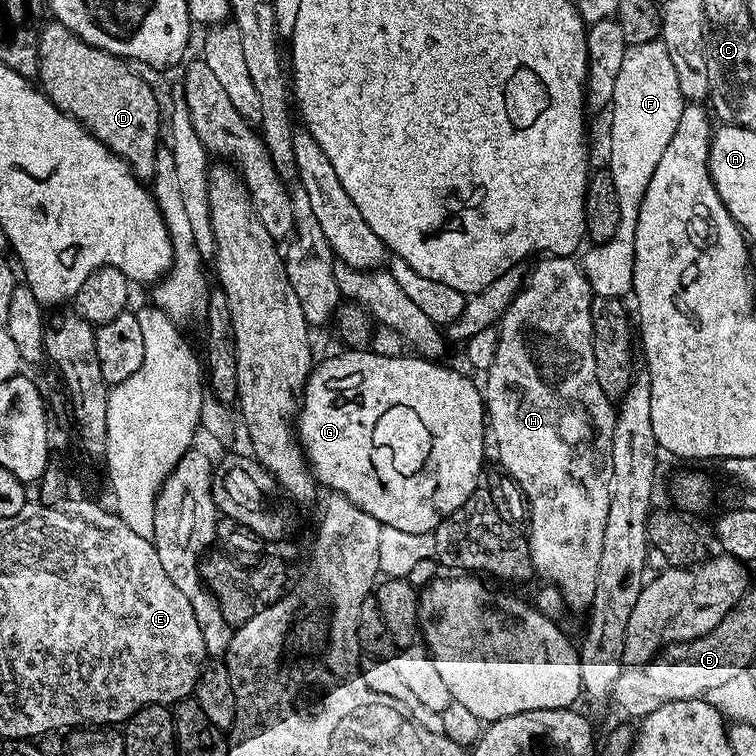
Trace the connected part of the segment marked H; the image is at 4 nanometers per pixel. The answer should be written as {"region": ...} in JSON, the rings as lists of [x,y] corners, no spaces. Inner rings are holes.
{"region":[[[549,255],[536,269],[529,271],[523,288],[513,298],[513,302],[498,321],[496,337],[496,353],[490,362],[486,375],[482,380],[482,395],[486,405],[486,424],[490,436],[496,439],[496,456],[500,464],[512,475],[512,480],[524,491],[528,499],[528,532],[526,539],[532,555],[535,575],[549,580],[560,591],[560,596],[581,614],[587,613],[592,606],[594,590],[598,586],[598,562],[602,562],[602,534],[606,534],[606,514],[610,510],[610,478],[612,477],[612,439],[614,438],[614,422],[616,408],[613,401],[602,394],[602,386],[598,386],[598,370],[594,362],[594,346],[592,345],[592,301],[594,293],[586,278],[583,267],[575,264],[572,256]]]}

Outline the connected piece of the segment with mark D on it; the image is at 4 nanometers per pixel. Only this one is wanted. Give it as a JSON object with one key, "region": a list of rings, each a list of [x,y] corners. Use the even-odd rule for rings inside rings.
{"region":[[[48,23],[41,27],[38,42],[36,76],[40,91],[53,106],[73,116],[90,135],[126,161],[140,181],[151,181],[156,151],[162,146],[162,104],[154,98],[154,90],[134,74],[123,56],[98,50],[82,42],[66,26]]]}

